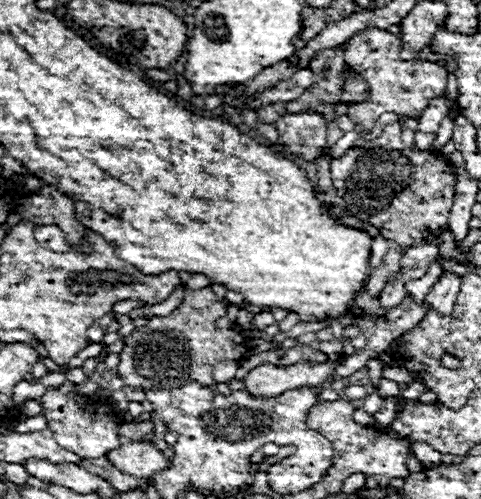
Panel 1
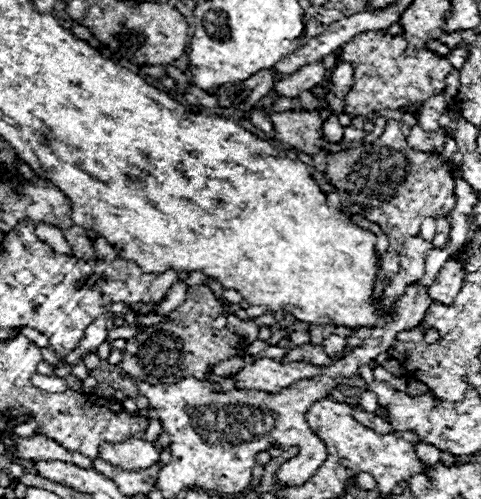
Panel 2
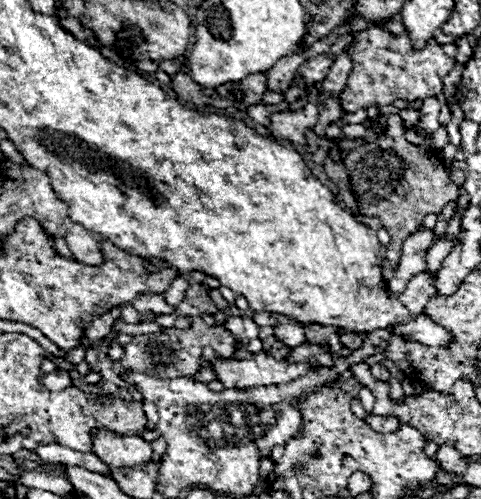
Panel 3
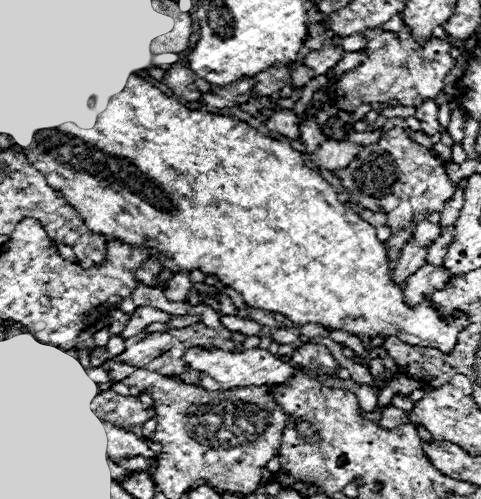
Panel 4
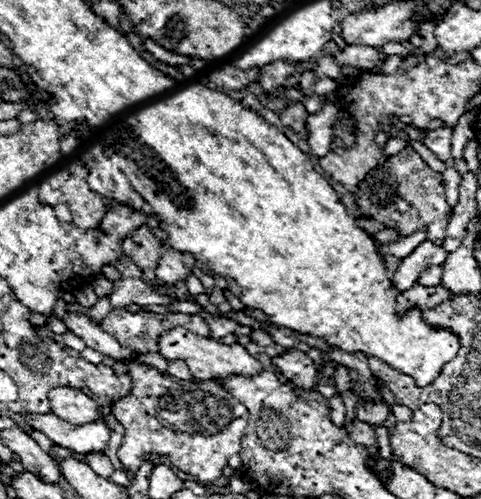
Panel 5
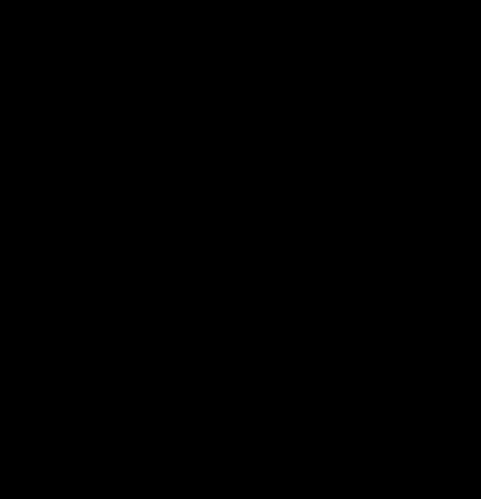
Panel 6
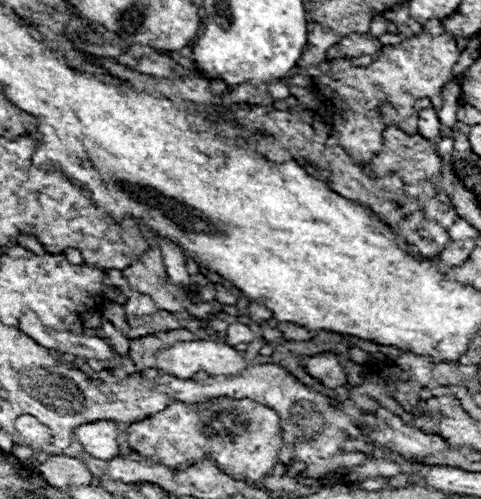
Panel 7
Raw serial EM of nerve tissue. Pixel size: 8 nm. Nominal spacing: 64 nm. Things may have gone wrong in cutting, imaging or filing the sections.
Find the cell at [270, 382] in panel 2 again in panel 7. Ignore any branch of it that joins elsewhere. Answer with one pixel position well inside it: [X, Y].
[184, 359]

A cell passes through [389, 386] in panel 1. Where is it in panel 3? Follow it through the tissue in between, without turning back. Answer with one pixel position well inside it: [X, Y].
[457, 419]

